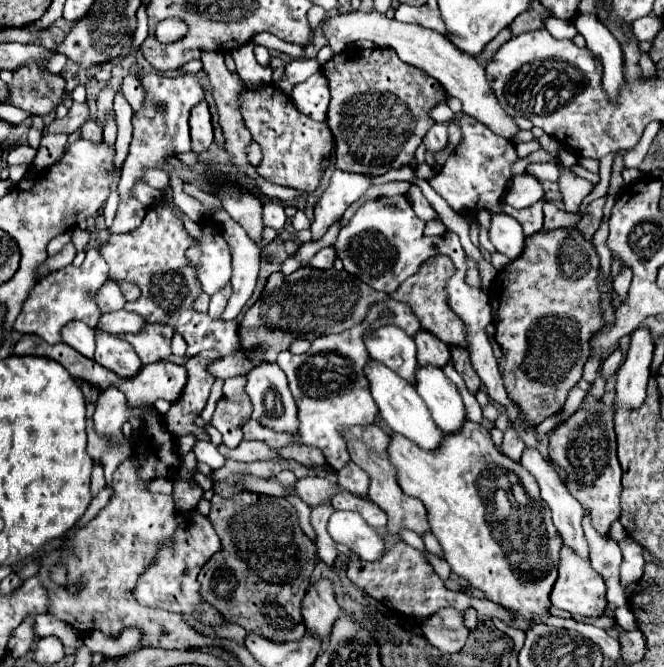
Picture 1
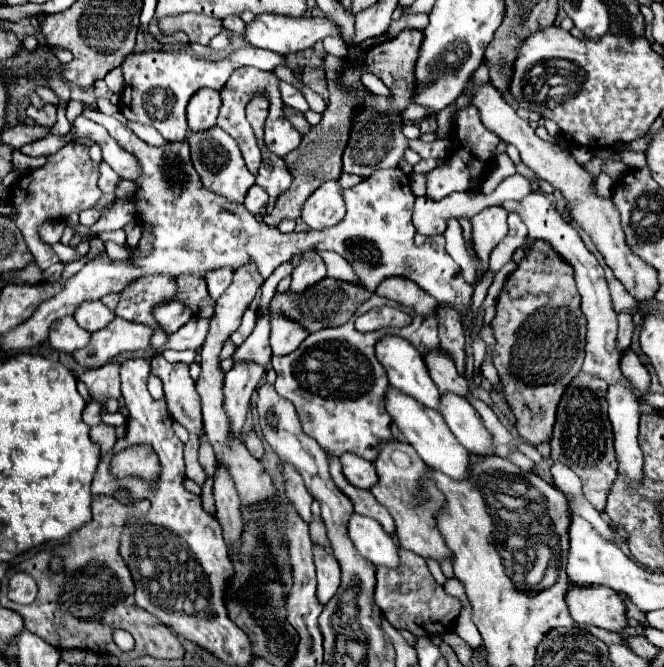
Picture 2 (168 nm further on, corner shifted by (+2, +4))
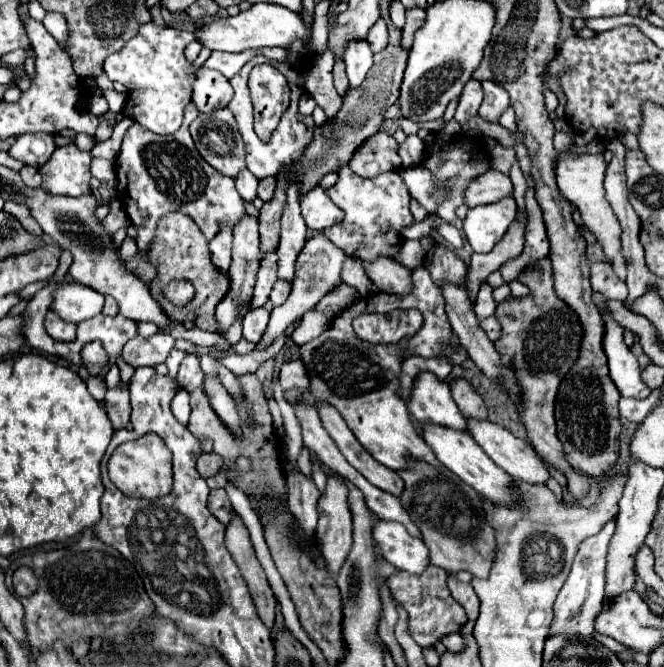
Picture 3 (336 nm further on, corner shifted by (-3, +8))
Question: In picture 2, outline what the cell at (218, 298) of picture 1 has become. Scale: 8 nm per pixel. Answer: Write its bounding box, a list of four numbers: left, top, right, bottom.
[205,266,233,300]

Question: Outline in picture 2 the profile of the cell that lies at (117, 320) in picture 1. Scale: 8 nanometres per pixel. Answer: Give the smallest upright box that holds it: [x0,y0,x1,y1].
[73,302,115,332]

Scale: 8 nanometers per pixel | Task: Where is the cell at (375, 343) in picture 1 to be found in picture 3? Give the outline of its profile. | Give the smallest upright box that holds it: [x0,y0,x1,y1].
[406,372,466,430]

